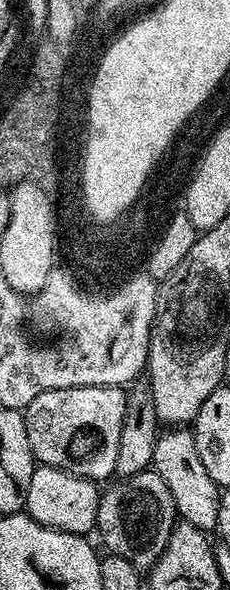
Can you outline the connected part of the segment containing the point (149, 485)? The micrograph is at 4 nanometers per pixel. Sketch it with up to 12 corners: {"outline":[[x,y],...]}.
{"outline":[[153,468],[107,485],[96,534],[138,571],[176,525]]}

